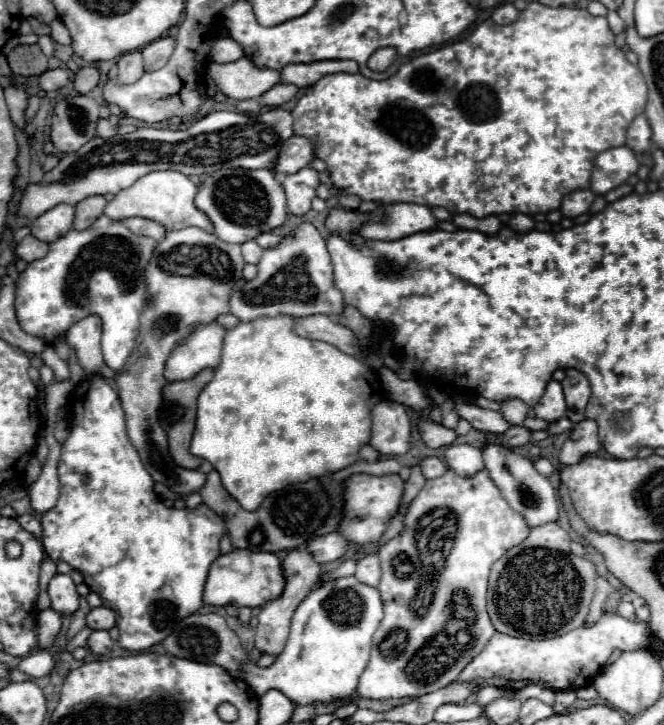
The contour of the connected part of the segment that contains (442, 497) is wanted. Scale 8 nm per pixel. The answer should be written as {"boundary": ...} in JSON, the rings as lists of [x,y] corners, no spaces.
{"boundary":[[[447,469],[445,475],[429,479],[423,491],[417,495],[415,503],[411,503],[409,507],[403,531],[389,543],[385,543],[377,553],[383,571],[377,589],[385,605],[385,617],[373,635],[371,659],[359,679],[357,695],[379,701],[405,699],[421,697],[453,683],[467,667],[467,663],[483,651],[483,647],[495,633],[495,627],[487,613],[489,569],[501,555],[519,545],[529,535],[529,531],[531,527],[527,525],[525,517],[511,509],[487,471],[479,471],[473,477],[461,477],[455,471]]]}

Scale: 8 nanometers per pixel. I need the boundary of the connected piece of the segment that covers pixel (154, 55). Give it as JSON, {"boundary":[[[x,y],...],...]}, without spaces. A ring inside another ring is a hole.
{"boundary":[[[161,37],[153,43],[149,43],[147,47],[143,47],[141,53],[143,53],[145,71],[161,69],[167,63],[167,59],[171,57],[173,49],[175,49],[175,39],[171,39],[171,37]]]}

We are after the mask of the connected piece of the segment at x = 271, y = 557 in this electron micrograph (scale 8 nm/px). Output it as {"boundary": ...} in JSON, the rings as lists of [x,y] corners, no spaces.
{"boundary":[[[233,549],[227,555],[219,555],[211,569],[205,583],[203,601],[207,605],[235,605],[235,607],[263,607],[269,601],[275,601],[285,589],[285,577],[281,559],[275,553],[257,551],[251,553],[249,549]]]}

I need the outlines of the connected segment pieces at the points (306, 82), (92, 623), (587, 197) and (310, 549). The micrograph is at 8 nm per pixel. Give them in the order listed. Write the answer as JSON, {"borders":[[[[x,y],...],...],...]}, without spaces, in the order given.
{"borders":[[[[317,61],[287,65],[281,69],[281,83],[291,83],[295,87],[309,87],[329,73],[357,73],[355,61]]],[[[107,607],[91,609],[91,613],[87,615],[87,627],[93,631],[109,631],[111,627],[115,627],[115,613]]],[[[589,189],[573,191],[571,195],[565,195],[565,197],[563,197],[561,213],[563,213],[565,217],[575,219],[575,217],[579,217],[579,215],[583,215],[583,213],[587,213],[587,211],[589,211],[589,207],[591,207],[593,199],[595,199],[595,193],[593,193],[593,191],[589,191]]],[[[327,533],[327,535],[311,539],[305,549],[317,563],[329,563],[345,555],[347,541],[339,533]]]]}

